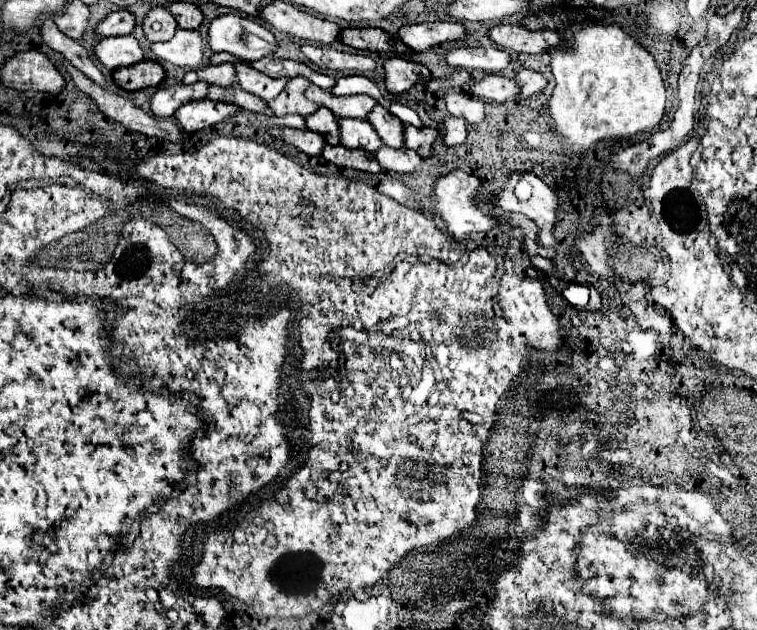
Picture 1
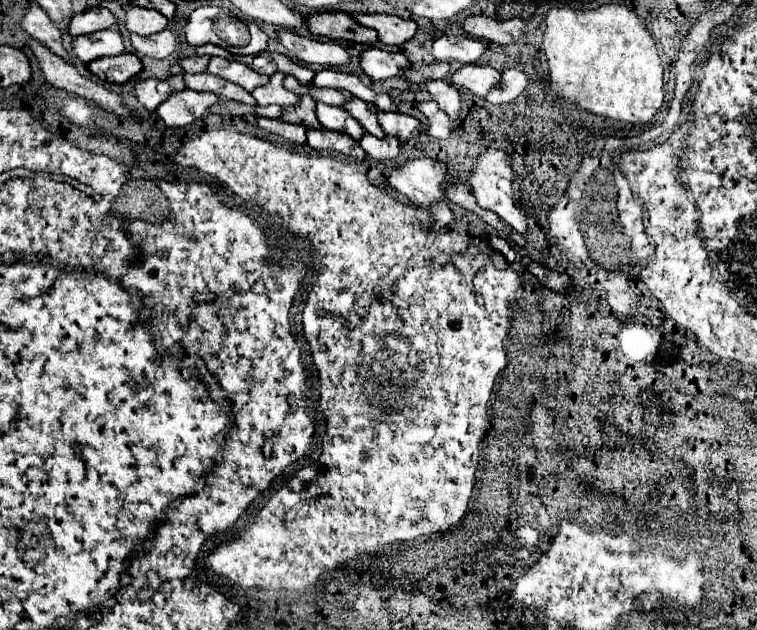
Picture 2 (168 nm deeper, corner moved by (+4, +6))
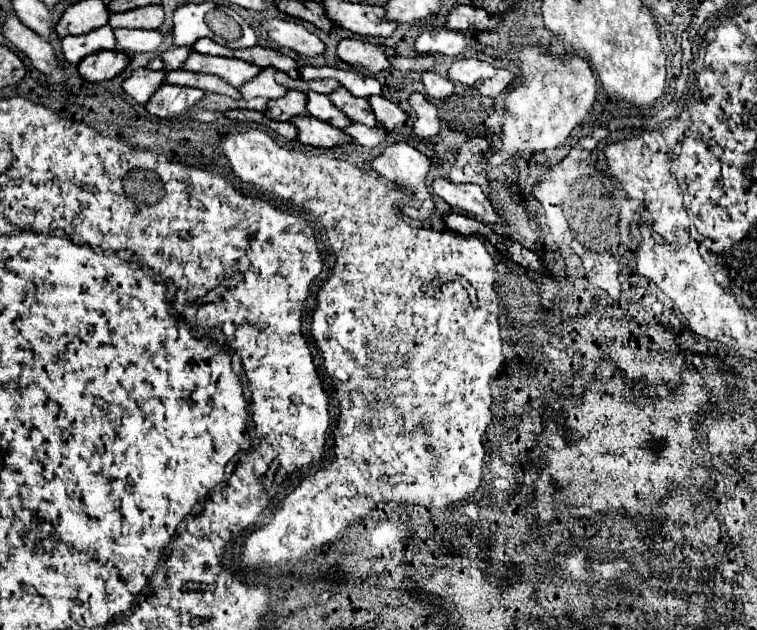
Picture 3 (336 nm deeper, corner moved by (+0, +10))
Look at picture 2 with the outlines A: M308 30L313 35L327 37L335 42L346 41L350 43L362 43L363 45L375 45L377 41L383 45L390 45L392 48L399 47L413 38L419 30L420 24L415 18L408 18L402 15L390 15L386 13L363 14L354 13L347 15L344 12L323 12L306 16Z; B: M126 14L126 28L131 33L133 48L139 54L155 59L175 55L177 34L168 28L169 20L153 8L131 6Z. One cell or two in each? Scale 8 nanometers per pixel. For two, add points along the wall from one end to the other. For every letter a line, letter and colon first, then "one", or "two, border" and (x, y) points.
A: two, border (351, 16), (363, 25), (372, 28), (376, 32), (378, 40)
B: two, border (167, 28), (146, 36), (131, 33)

